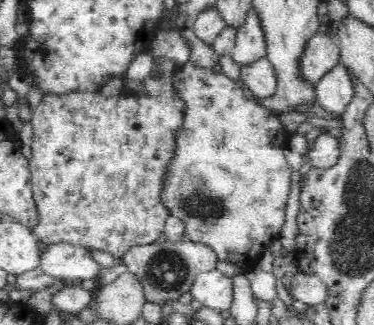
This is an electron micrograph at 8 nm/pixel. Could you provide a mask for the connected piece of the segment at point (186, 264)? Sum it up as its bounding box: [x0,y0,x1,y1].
[118,239,217,305]

